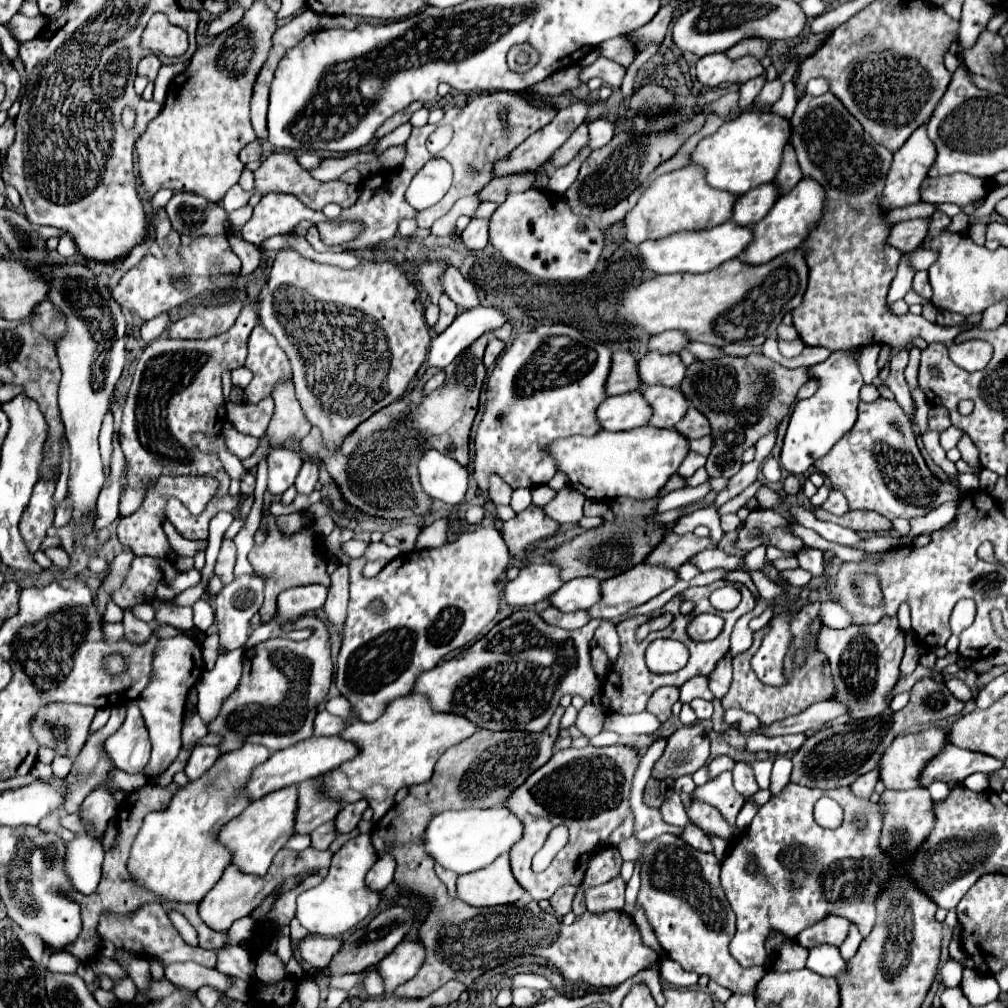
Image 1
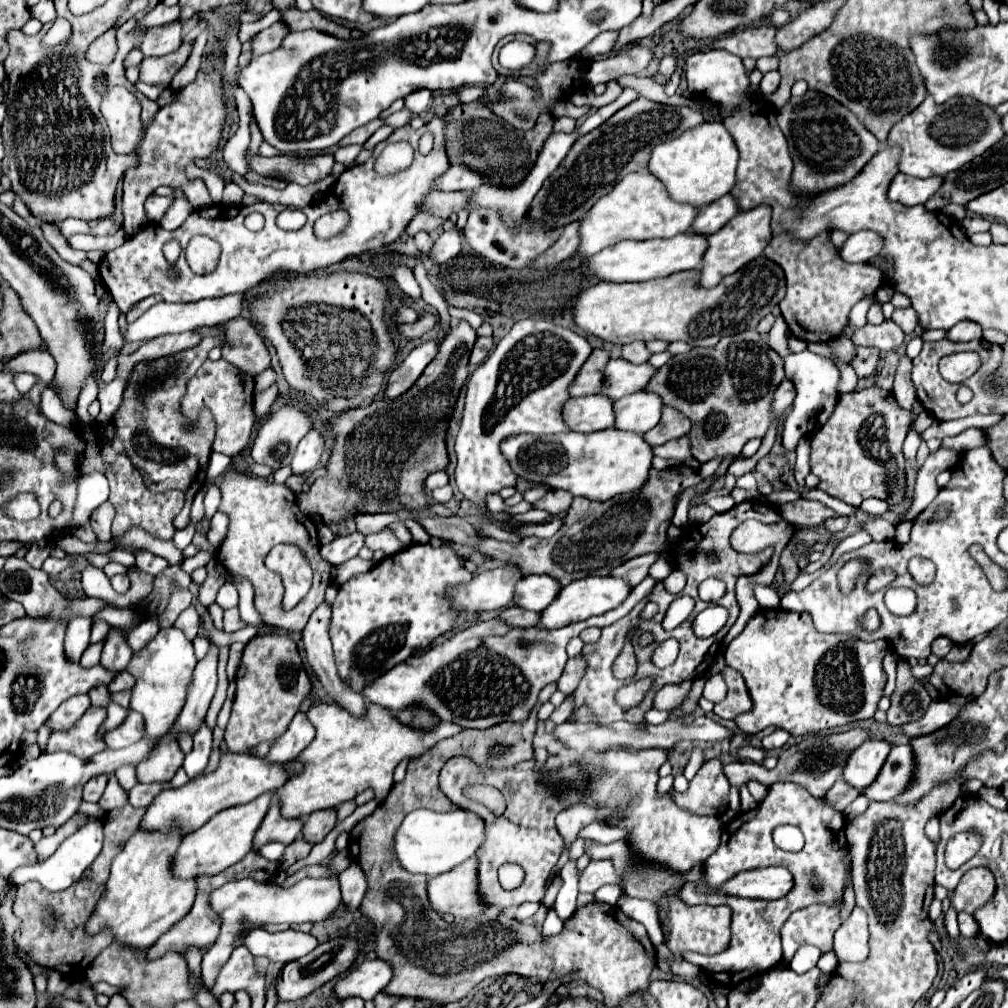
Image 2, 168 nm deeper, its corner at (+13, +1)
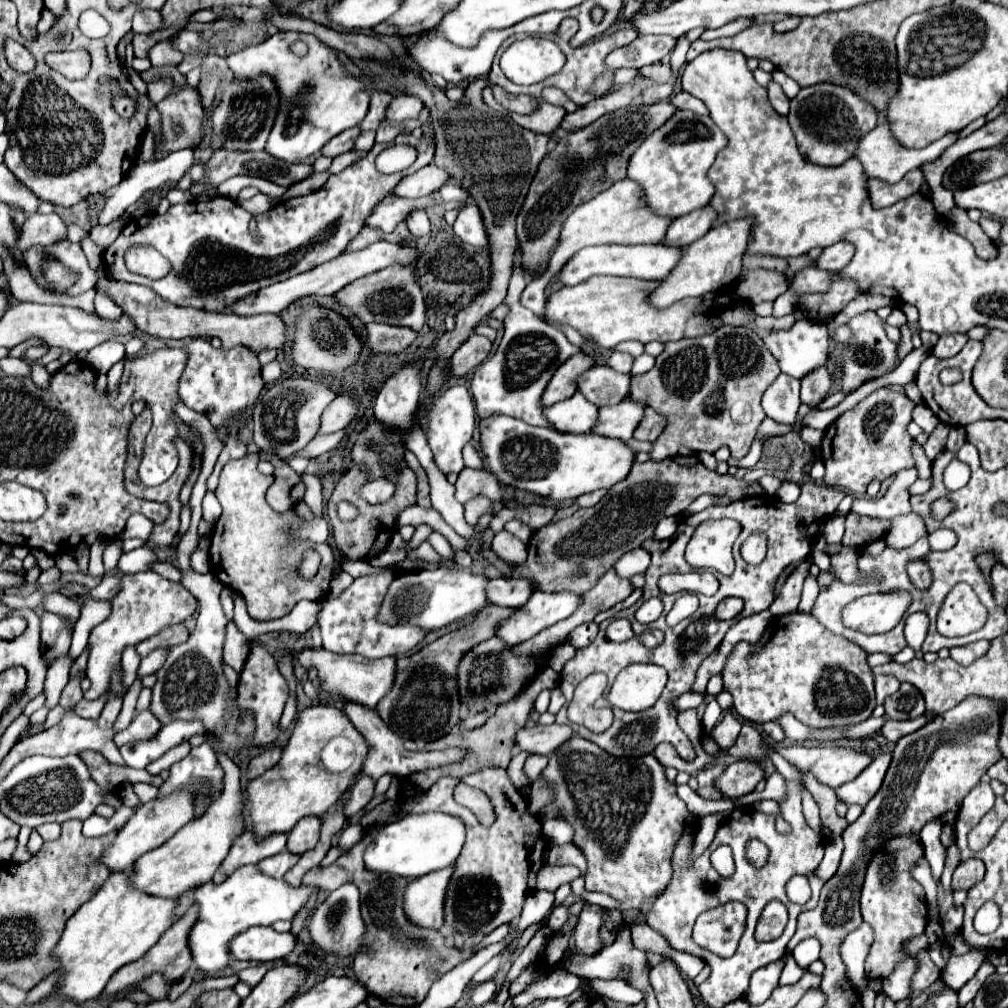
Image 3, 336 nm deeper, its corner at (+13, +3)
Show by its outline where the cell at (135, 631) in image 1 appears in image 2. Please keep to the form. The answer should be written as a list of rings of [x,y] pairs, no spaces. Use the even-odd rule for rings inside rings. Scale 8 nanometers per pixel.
[[[111,628],[107,638],[105,638],[105,646],[103,646],[103,654],[101,654],[101,664],[111,668],[111,670],[125,670],[129,660],[131,660],[131,646],[127,644],[127,636],[121,630]]]

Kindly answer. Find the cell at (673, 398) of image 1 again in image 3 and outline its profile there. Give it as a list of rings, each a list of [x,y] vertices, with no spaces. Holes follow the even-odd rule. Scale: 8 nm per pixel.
[[[625,398],[615,406],[603,406],[599,408],[599,418],[591,432],[599,436],[629,440],[633,438],[633,430],[643,418],[643,410],[645,404],[639,406],[639,402],[633,402],[631,398]]]

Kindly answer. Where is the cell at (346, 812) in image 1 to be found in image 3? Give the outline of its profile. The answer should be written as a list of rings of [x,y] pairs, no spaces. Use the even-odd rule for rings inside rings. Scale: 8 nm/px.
[[[317,816],[301,818],[301,822],[295,824],[295,828],[289,832],[287,850],[291,854],[303,854],[311,850],[319,842],[319,828],[321,828],[321,818]]]

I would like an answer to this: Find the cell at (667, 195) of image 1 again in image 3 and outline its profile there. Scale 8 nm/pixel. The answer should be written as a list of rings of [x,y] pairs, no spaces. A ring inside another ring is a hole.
[[[625,178],[615,182],[609,190],[597,194],[593,200],[585,202],[583,206],[577,206],[577,210],[563,222],[563,230],[559,234],[559,244],[551,256],[547,280],[551,280],[565,262],[581,248],[585,246],[597,246],[597,244],[659,244],[665,238],[667,226],[671,224],[671,218],[657,216],[645,206],[645,198],[639,186],[635,186],[633,180]]]

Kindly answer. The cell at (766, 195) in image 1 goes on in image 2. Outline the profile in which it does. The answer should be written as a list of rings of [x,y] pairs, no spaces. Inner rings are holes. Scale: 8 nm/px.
[[[727,194],[707,206],[703,206],[695,218],[695,224],[691,226],[691,232],[697,234],[713,234],[715,230],[723,228],[723,224],[727,224],[727,220],[731,220],[735,214],[739,212],[739,204],[737,200]]]

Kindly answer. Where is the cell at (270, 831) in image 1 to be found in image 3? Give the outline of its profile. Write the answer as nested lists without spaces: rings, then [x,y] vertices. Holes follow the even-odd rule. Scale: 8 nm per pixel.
[[[215,746],[219,762],[225,770],[225,788],[223,794],[211,804],[211,808],[207,810],[207,814],[203,818],[197,818],[193,822],[189,822],[187,826],[183,826],[181,830],[177,830],[167,842],[163,842],[159,848],[143,854],[135,864],[133,870],[129,874],[129,882],[149,894],[149,896],[161,896],[161,898],[177,898],[179,894],[207,882],[213,878],[215,870],[219,868],[219,864],[225,860],[225,856],[229,854],[231,848],[231,836],[239,836],[243,832],[243,796],[239,790],[239,776],[241,770],[239,766],[227,756],[221,754],[219,748]]]

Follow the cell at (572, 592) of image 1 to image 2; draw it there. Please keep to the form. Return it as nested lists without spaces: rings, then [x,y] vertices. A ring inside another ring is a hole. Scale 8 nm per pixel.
[[[525,576],[515,586],[515,604],[525,610],[543,612],[543,608],[547,608],[547,604],[551,604],[561,590],[563,586],[559,580],[551,576]]]

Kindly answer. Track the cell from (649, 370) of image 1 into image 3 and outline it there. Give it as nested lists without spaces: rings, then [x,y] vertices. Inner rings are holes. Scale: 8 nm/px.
[[[593,366],[579,376],[577,390],[595,406],[611,406],[629,392],[631,374],[615,372],[609,366]]]

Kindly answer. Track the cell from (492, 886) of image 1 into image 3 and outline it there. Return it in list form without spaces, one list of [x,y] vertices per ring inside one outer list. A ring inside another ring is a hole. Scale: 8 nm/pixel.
[[[453,866],[425,874],[407,884],[403,894],[403,910],[415,926],[439,930],[443,926],[443,896],[453,874]]]

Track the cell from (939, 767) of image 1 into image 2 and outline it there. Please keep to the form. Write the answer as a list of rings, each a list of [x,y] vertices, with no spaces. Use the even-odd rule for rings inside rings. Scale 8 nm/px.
[[[911,744],[893,746],[887,756],[885,766],[877,780],[865,788],[869,800],[893,800],[899,792],[907,792],[907,784],[911,784],[911,774],[915,774],[915,754],[911,752]]]

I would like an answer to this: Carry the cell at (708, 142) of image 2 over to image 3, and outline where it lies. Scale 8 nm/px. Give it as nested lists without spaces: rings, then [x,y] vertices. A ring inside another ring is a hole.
[[[677,110],[663,126],[659,126],[659,130],[655,130],[653,134],[649,134],[643,144],[639,146],[639,150],[635,150],[635,154],[629,158],[627,164],[627,178],[633,178],[633,182],[637,182],[645,194],[647,206],[665,218],[679,218],[683,214],[689,214],[697,208],[707,206],[707,202],[711,200],[715,188],[707,178],[707,170],[711,168],[711,164],[715,162],[717,152],[727,144],[727,138],[723,136],[723,132],[715,126],[715,122],[709,116],[699,116],[693,114],[689,110]]]

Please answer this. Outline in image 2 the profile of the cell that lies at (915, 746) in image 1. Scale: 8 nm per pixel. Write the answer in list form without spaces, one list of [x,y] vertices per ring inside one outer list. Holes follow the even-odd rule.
[[[887,740],[863,742],[847,760],[843,780],[857,790],[867,788],[867,784],[873,784],[875,776],[879,776],[879,768],[883,768],[887,752],[891,752],[891,742]]]

